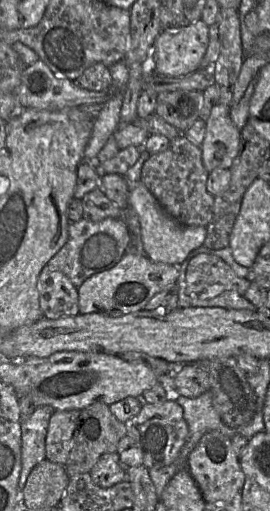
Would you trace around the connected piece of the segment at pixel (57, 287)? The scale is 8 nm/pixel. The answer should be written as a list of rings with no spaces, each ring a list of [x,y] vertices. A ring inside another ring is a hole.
[[[46,265],[38,276],[37,290],[43,317],[47,319],[58,319],[62,316],[75,316],[79,314],[77,288],[64,273],[51,270]]]

